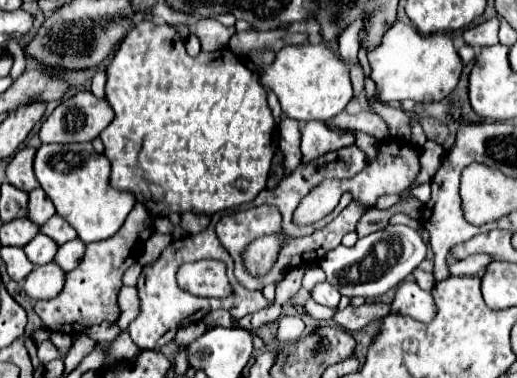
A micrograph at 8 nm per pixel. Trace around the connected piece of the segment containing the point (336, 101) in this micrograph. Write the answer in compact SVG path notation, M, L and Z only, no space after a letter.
M325 43L283 47L275 61L261 75L261 83L273 89L273 93L279 97L281 109L299 123L313 119L329 121L353 99L349 67L343 63L339 53L331 51Z

